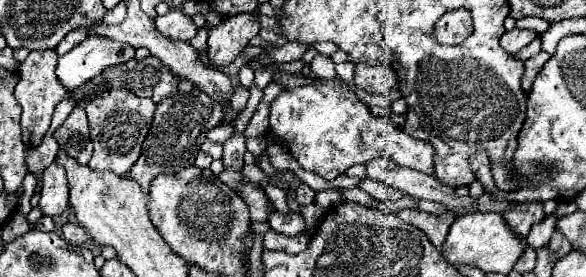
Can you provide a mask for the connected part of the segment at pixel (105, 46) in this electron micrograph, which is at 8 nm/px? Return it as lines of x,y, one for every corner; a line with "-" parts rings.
84,39
70,53
58,59
56,77
68,91
74,91
92,81
106,67
130,61
134,53
136,49
128,43
110,39

